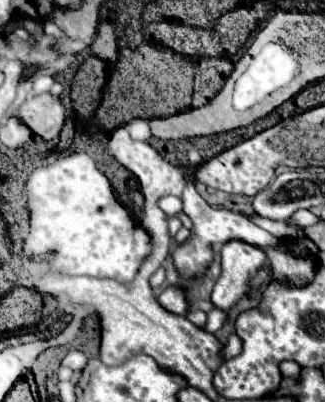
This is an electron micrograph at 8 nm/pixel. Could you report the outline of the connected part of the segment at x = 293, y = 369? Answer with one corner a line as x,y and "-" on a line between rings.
280,362
280,372
282,372
282,376
286,376
286,378
292,378
292,380
298,380
300,378
300,364
296,364
296,362

